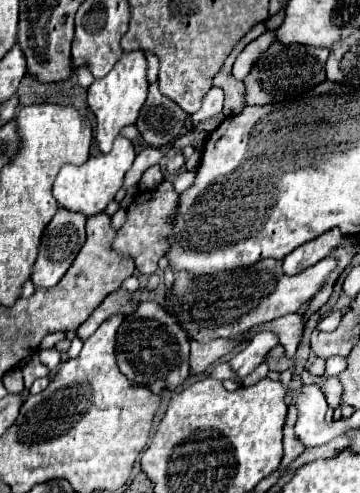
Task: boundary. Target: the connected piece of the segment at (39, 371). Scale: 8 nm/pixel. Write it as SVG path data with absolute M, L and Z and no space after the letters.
M33 354L33 356L31 356L25 364L21 364L19 368L21 368L21 372L23 372L25 388L27 388L27 390L31 388L31 384L33 384L33 380L35 380L35 378L49 376L49 370L39 362L39 356L37 356L37 354Z

